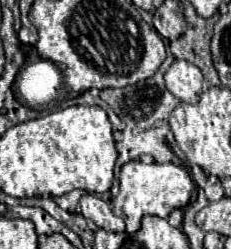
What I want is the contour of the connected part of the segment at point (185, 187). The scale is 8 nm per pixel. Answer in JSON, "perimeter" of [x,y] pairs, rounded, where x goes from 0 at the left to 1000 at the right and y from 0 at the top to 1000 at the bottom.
{"perimeter":[[[563,647],[515,695],[515,775],[485,803],[498,863],[545,888],[545,936],[589,936],[606,920],[623,863],[727,871],[745,839],[797,839],[823,815],[823,783],[840,767],[840,727],[797,671],[753,655],[615,655]]]}

